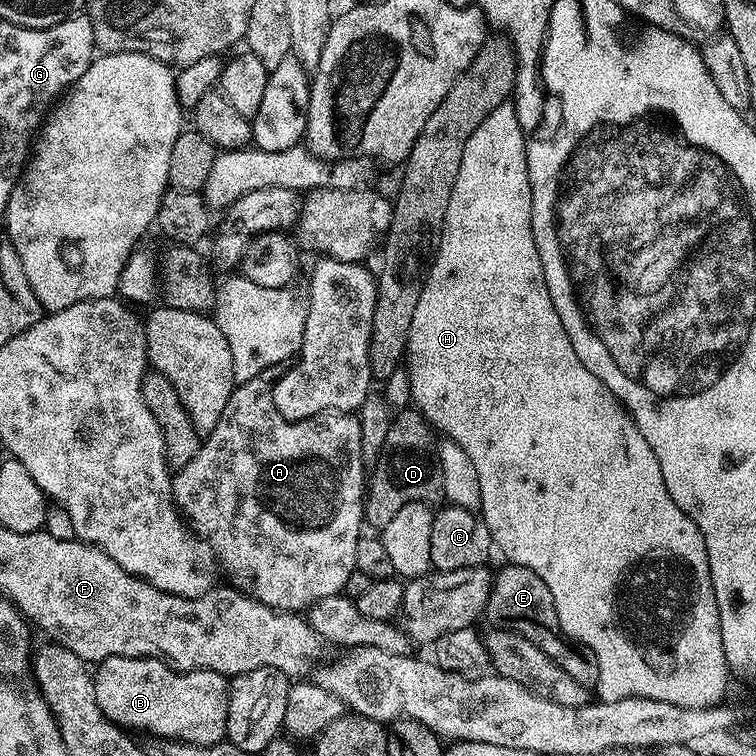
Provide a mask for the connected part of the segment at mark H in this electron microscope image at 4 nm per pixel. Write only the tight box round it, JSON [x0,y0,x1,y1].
[406,102,730,708]

